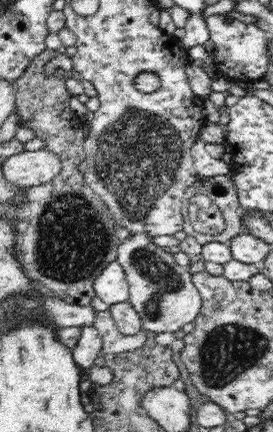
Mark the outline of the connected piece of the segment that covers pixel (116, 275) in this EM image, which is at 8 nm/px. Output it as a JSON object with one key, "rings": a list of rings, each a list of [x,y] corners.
{"rings":[[[117,260],[103,268],[93,283],[93,288],[106,304],[115,305],[129,300],[129,285],[125,271]]]}

